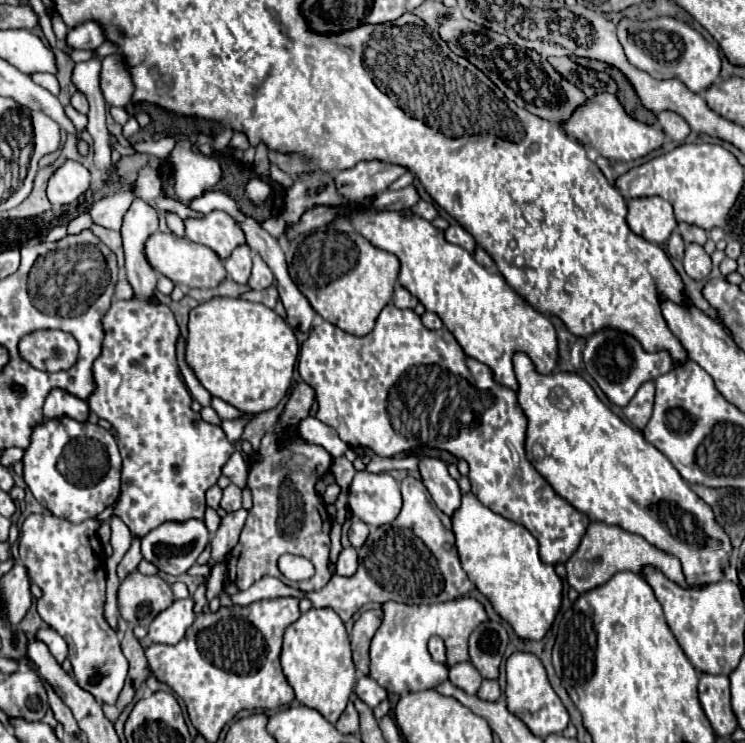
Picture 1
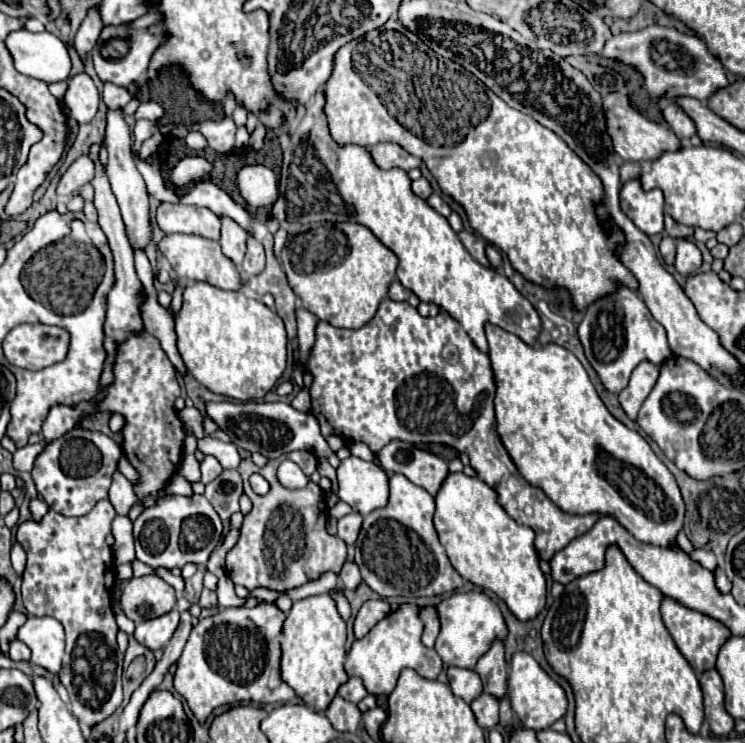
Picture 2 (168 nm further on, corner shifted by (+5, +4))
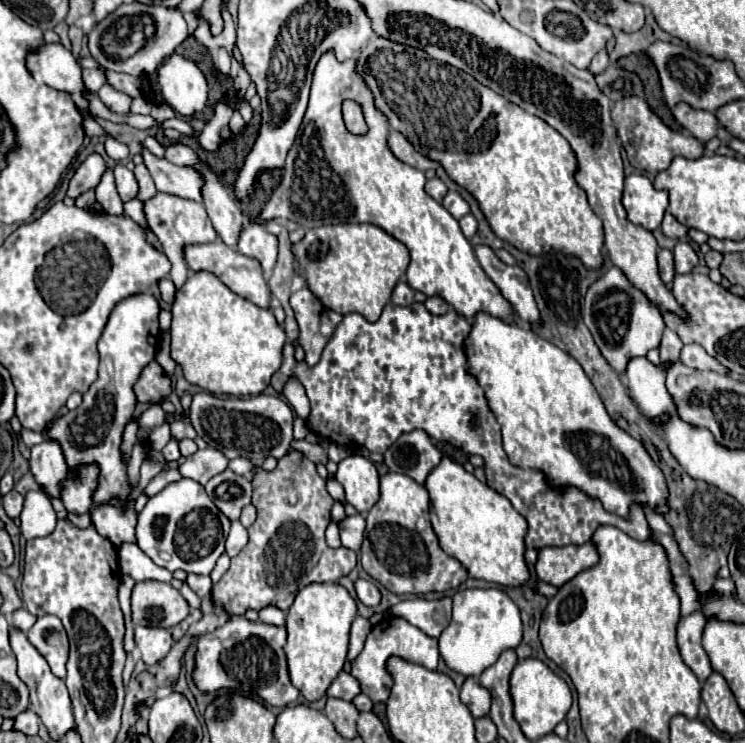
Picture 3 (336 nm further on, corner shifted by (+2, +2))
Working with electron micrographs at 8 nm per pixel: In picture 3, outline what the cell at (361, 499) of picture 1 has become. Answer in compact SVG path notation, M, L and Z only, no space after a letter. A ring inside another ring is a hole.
M349 455L339 461L335 479L343 485L347 503L359 513L369 511L379 499L379 473L363 455Z

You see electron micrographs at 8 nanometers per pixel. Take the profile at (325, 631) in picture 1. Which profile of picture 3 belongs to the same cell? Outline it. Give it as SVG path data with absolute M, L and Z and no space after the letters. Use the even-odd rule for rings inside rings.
M311 583L303 587L287 613L287 645L285 655L293 685L307 701L317 701L325 695L331 679L345 665L349 629L357 615L357 603L339 583Z

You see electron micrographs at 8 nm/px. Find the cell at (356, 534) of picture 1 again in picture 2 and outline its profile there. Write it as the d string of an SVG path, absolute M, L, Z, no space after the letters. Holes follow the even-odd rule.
M350 513L342 519L338 519L338 537L346 541L346 545L354 545L358 539L362 527L362 515L360 513Z

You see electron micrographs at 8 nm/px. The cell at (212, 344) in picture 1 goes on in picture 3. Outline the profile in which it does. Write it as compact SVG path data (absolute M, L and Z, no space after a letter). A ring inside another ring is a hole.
M197 271L187 277L185 285L175 293L171 315L171 357L177 365L181 365L189 383L195 383L209 393L235 397L259 395L269 385L271 375L281 367L281 351L287 337L285 331L277 325L273 313L239 297L209 271Z

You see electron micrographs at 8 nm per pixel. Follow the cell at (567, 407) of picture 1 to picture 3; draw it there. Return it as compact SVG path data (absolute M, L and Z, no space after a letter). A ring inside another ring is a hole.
M477 313L471 321L471 331L463 341L467 355L467 371L475 377L479 387L485 391L489 409L501 425L503 447L517 467L539 469L547 475L547 481L555 487L575 485L587 495L595 495L607 511L627 515L631 503L647 503L657 513L667 511L667 483L663 471L651 463L651 457L631 435L619 431L607 415L595 387L587 379L583 367L575 363L565 351L559 351L553 343L543 339L531 329L523 329L515 323L505 323L489 313Z

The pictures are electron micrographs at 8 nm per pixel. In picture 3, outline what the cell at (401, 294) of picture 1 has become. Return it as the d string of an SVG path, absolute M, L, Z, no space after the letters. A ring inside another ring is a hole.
M399 281L397 287L393 289L391 301L393 301L395 305L411 305L411 303L413 303L413 293L415 293L415 291L409 287L407 281Z

